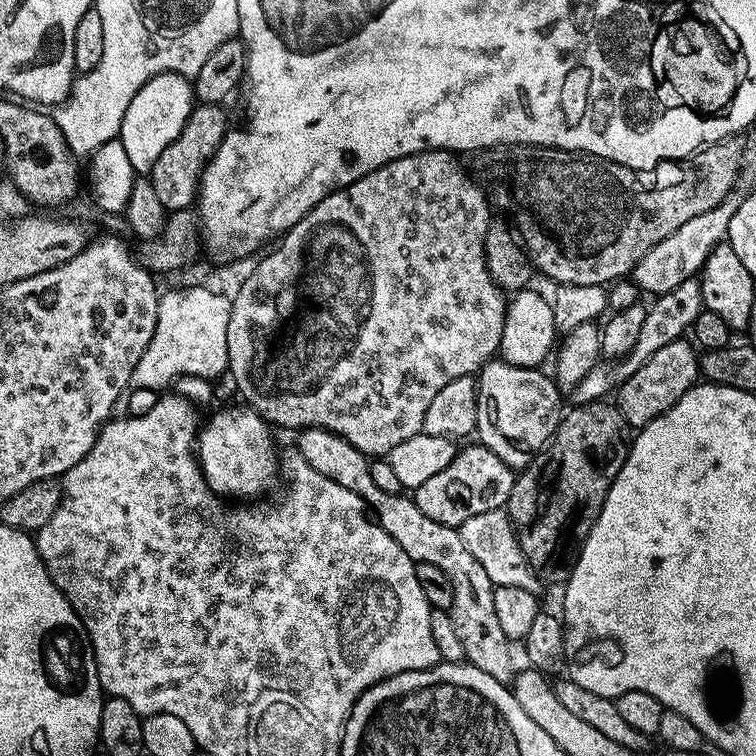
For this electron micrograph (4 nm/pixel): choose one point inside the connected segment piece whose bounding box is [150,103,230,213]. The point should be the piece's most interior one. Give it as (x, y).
(176, 176)

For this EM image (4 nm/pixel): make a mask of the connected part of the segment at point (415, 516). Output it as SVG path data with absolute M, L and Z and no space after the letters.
M306 428L297 436L300 437L294 444L295 451L300 452L302 458L306 458L306 462L310 462L310 466L314 466L314 470L318 470L318 474L326 474L326 478L330 478L330 482L338 482L338 486L346 486L346 490L354 490L354 494L363 498L376 523L382 526L382 530L386 530L386 534L390 534L390 538L394 538L394 542L398 542L398 546L402 546L402 550L406 550L406 554L412 561L416 564L430 562L430 566L438 566L438 570L442 570L442 574L446 574L446 578L450 578L450 586L453 587L454 592L454 602L450 611L454 630L458 630L458 638L462 638L465 661L478 666L478 670L482 670L482 674L490 674L490 678L505 682L511 681L514 676L514 667L512 668L513 645L508 636L502 634L502 626L499 624L497 616L494 615L494 594L492 593L494 586L490 582L490 578L486 578L486 570L482 570L482 566L478 566L474 554L470 554L470 550L466 550L466 545L462 543L459 531L442 522L434 522L434 518L426 518L426 514L422 514L422 510L418 510L415 499L408 497L407 500L407 495L404 494L399 496L386 494L386 490L374 486L374 478L370 478L370 470L368 469L369 457L356 448L352 448L350 442L346 442L341 436L321 428Z

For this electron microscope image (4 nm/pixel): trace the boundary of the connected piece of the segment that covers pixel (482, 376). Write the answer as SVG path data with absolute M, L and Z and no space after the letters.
M493 358L480 369L476 376L476 430L479 443L485 444L506 466L514 470L522 470L535 456L541 455L548 447L552 435L560 425L562 392L556 387L556 381L539 367L519 368L508 364L502 358Z

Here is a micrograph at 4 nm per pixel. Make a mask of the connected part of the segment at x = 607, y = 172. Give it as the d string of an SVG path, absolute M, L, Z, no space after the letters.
M729 138L720 140L717 144L710 144L684 160L667 160L650 170L638 170L627 168L621 164L615 164L609 160L599 160L596 156L585 156L578 152L567 152L561 148L537 148L534 144L499 144L496 148L483 149L475 157L476 172L479 183L482 185L493 209L505 208L512 215L511 223L514 225L515 235L522 245L528 263L537 273L540 272L548 280L556 280L557 285L573 284L574 286L594 286L595 284L611 285L613 282L627 277L632 268L651 247L662 242L667 235L673 234L680 226L685 225L690 218L698 214L712 211L730 192L737 187L736 179L742 173L742 161L744 148L739 144L739 139Z

